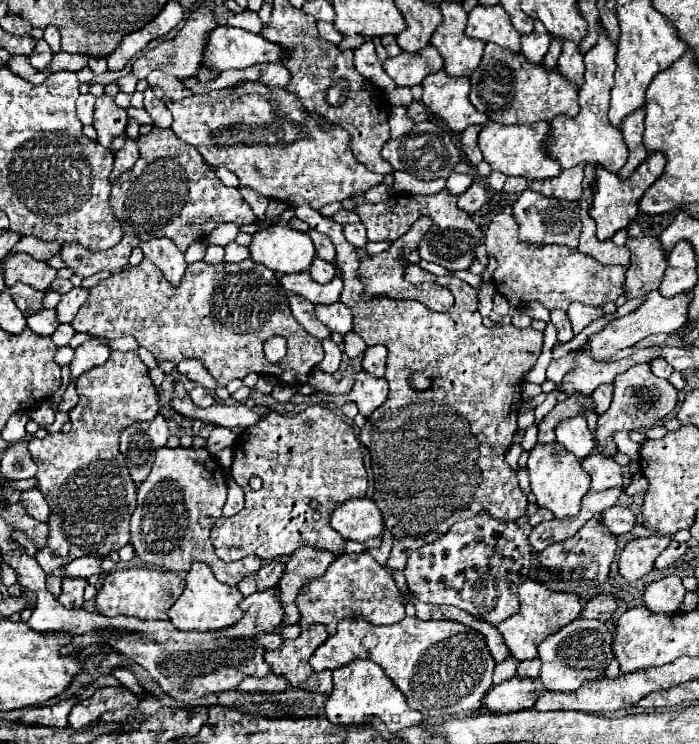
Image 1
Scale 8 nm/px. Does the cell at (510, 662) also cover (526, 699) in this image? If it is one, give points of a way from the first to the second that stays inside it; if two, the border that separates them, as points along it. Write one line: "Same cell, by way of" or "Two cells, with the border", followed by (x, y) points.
Two cells, with the border (492, 686), (498, 685), (499, 683), (505, 682), (506, 680), (512, 679), (516, 676)

